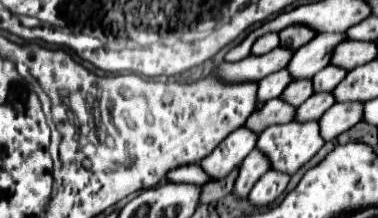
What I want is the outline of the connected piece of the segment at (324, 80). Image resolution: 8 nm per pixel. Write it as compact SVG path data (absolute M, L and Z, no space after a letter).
M326 66L324 70L320 70L314 78L312 78L312 84L314 84L314 92L332 92L340 80L346 76L346 70L340 70L336 66Z

